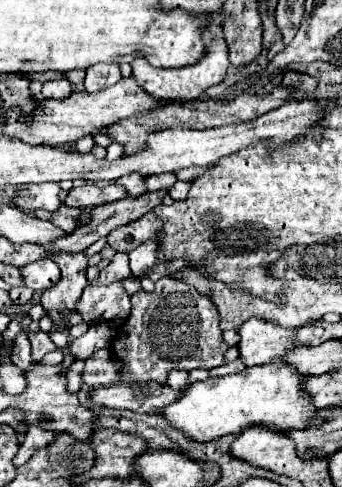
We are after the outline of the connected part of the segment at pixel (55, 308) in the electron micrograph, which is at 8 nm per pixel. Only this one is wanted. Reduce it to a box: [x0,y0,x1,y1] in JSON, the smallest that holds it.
[41,253,89,329]

